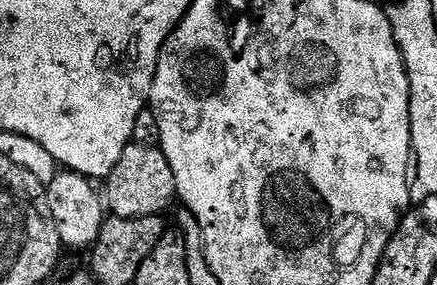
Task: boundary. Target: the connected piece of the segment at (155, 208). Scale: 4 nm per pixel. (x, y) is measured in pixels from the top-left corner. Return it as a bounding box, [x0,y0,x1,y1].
[107,142,178,218]

